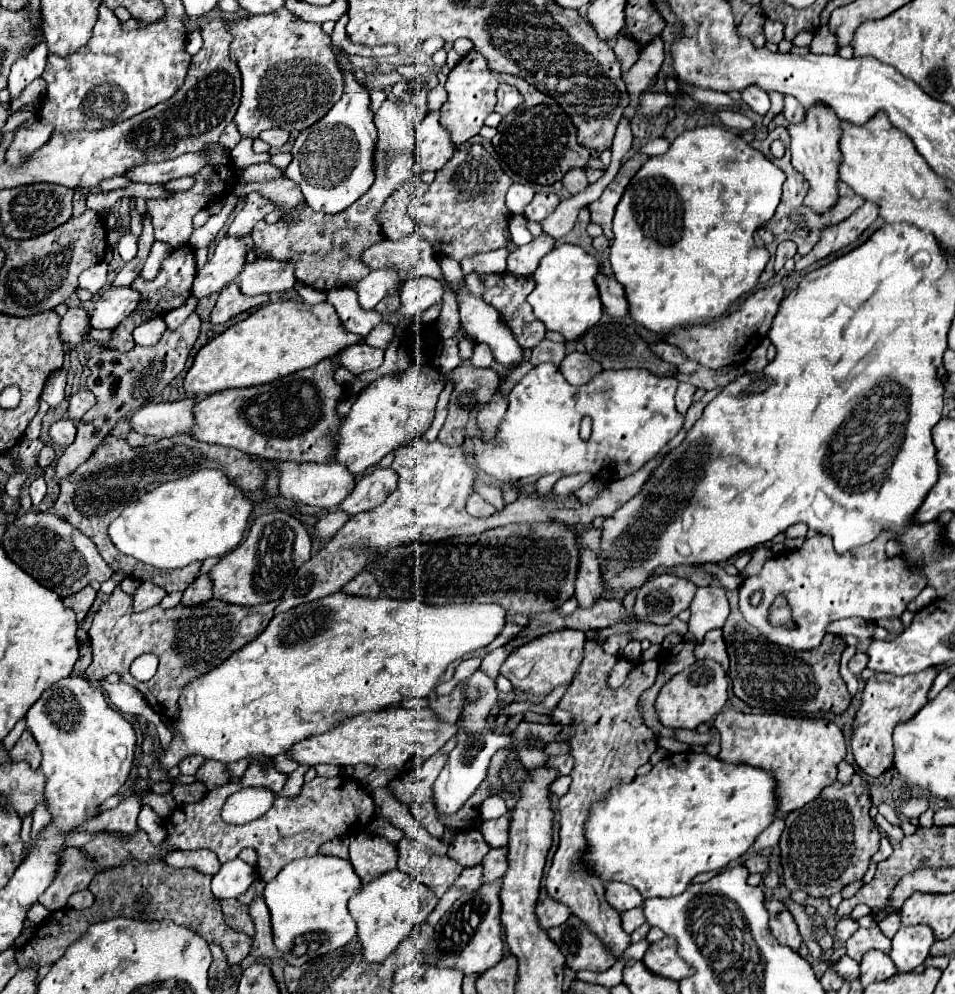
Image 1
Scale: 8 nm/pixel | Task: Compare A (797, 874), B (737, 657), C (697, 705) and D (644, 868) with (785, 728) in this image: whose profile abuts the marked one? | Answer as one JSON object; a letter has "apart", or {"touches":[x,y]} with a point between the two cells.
{"A":{"touches":[812,800]},"B":{"touches":[793,715]},"C":{"touches":[717,713]},"D":{"touches":[760,769]}}

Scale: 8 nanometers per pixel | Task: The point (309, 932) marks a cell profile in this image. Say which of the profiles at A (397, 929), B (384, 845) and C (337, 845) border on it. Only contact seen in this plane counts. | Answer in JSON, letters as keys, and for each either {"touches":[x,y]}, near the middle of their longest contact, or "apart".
{"A":{"touches":[350,912]},"B":{"touches":[354,871]},"C":{"touches":[332,855]}}

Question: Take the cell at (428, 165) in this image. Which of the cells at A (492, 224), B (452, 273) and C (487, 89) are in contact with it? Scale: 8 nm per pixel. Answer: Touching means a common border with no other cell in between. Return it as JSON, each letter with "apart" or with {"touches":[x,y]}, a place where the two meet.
{"A":{"touches":[447,161]},"B":"apart","C":{"touches":[446,130]}}

